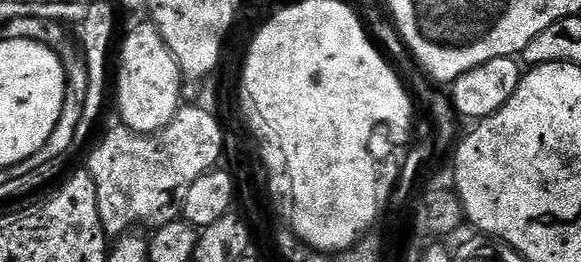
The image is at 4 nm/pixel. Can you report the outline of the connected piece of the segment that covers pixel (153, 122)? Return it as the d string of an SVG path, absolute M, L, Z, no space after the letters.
M149 20L137 25L123 42L119 52L119 116L124 127L139 135L151 135L167 128L182 105L181 92L185 77L155 24Z

